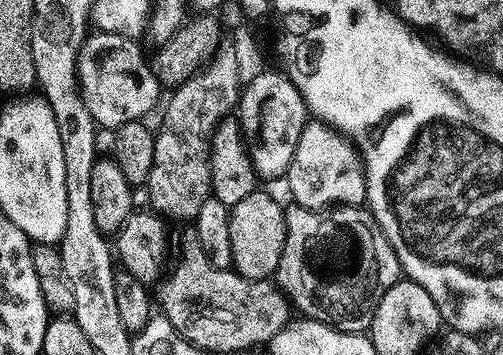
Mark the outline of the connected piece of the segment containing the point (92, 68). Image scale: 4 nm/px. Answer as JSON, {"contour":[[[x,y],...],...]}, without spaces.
{"contour":[[[96,31],[85,38],[78,52],[77,84],[79,95],[99,128],[114,131],[130,121],[145,118],[162,93],[158,79],[150,79],[146,73],[150,67],[148,63],[140,63],[140,89],[136,89],[134,69],[141,51],[141,46],[135,40],[120,34]]]}

